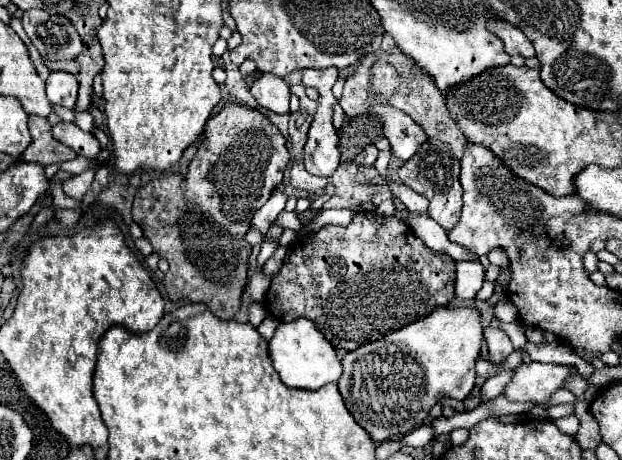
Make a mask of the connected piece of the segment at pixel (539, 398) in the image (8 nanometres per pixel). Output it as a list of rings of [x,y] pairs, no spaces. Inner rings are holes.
[[[521,363],[511,381],[505,385],[503,395],[509,401],[533,401],[543,403],[553,391],[563,387],[563,381],[569,377],[567,365],[555,363]]]

